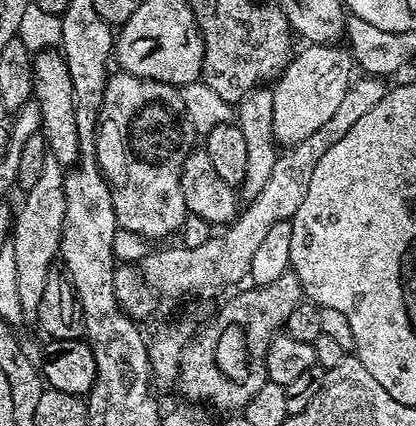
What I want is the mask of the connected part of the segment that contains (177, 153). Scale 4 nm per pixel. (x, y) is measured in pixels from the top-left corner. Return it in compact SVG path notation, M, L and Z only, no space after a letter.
M122 70L108 75L95 157L111 187L115 223L122 231L159 240L182 229L189 213L181 194L181 170L193 147L191 136L193 129L176 85L137 78Z

